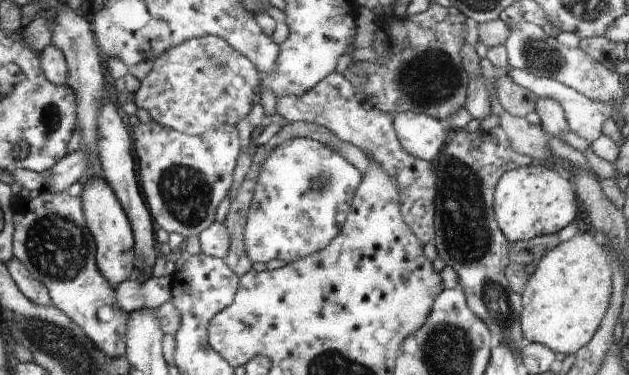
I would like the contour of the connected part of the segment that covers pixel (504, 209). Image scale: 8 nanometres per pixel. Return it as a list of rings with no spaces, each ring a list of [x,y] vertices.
[[[535,165],[508,170],[495,190],[495,218],[510,243],[546,234],[557,234],[576,217],[576,194],[565,175],[550,165]]]

